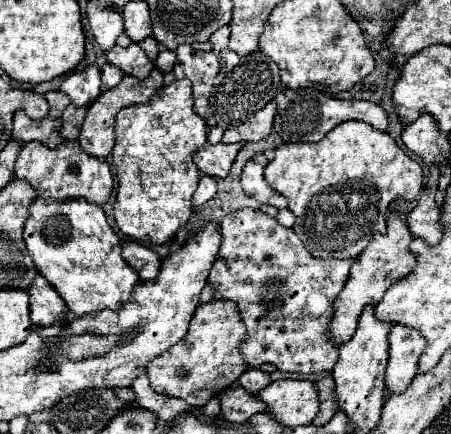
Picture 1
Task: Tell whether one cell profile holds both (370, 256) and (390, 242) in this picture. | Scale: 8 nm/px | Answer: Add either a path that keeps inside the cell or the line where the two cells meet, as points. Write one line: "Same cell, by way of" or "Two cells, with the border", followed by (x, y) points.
Same cell, by way of (376, 246)

